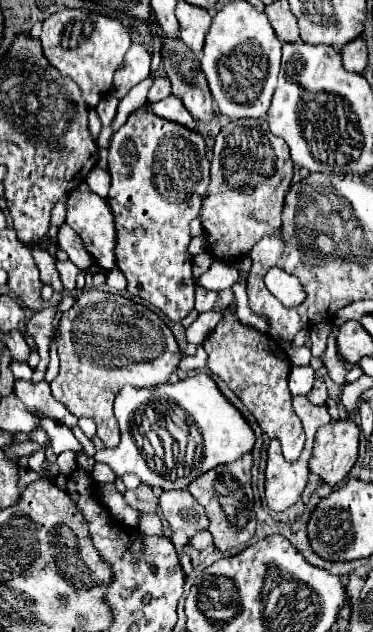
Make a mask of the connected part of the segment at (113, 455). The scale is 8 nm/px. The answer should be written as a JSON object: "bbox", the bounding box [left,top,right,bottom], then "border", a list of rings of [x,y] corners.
{"bbox":[94,409,172,490],"border":[[[122,409],[122,425],[120,425],[120,443],[114,449],[102,449],[96,451],[94,461],[106,463],[114,469],[114,473],[120,477],[124,473],[134,473],[140,477],[142,483],[150,487],[161,487],[163,490],[172,490],[172,481],[156,471],[152,471],[144,457],[140,455],[134,437],[130,429],[130,409]]]}

